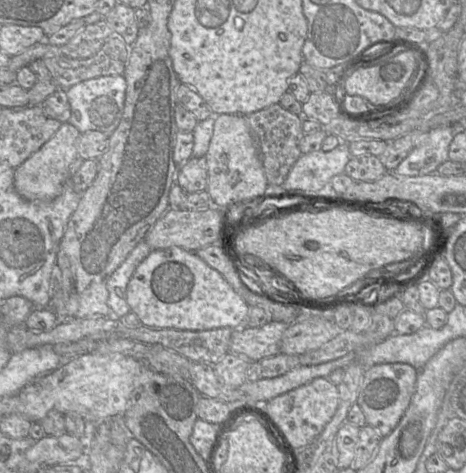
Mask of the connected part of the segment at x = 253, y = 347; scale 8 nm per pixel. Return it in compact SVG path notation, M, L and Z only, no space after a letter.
M271 321L261 327L242 326L234 329L229 352L245 355L253 361L275 356L280 352L281 340L290 324Z

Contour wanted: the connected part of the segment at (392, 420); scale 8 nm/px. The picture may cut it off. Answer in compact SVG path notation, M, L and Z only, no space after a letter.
M406 363L377 364L365 370L357 404L365 415L367 425L377 429L382 437L387 436L394 430L408 408L412 395L415 392L417 376L418 370Z

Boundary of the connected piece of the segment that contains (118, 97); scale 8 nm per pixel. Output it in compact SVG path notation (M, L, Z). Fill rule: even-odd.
M110 75L82 81L66 90L71 107L68 120L80 133L100 131L110 135L119 125L124 111L127 83L123 75Z

